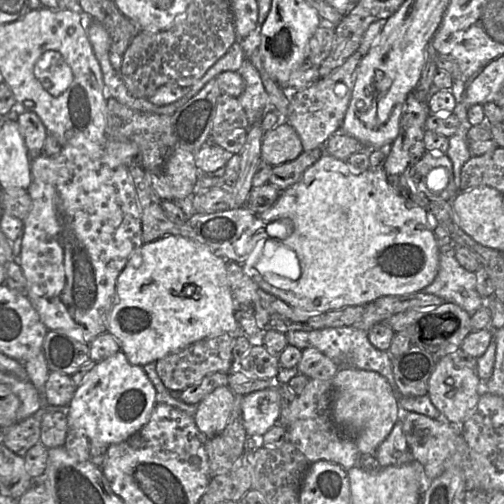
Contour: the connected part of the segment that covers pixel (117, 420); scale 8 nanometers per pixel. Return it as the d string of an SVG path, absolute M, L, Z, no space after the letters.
M122 350L96 363L76 388L67 405L68 429L77 429L91 441L121 443L139 431L157 404L157 392L143 366L132 365Z

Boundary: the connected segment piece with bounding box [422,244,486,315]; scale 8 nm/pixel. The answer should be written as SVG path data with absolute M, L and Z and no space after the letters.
M453 244L440 248L438 272L423 292L452 302L470 315L486 305L485 298L476 290L476 274L463 268L455 258Z

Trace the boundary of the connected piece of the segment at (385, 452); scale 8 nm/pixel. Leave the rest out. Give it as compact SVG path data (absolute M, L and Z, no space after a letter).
M401 419L395 423L389 435L378 446L375 456L382 468L403 465L413 460L402 430Z

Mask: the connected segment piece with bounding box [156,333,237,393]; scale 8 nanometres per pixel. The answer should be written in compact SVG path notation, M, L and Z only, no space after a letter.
M224 333L213 338L196 341L175 353L156 361L156 372L171 393L180 393L187 387L200 382L205 376L213 373L228 374L233 368L232 349L236 337Z

